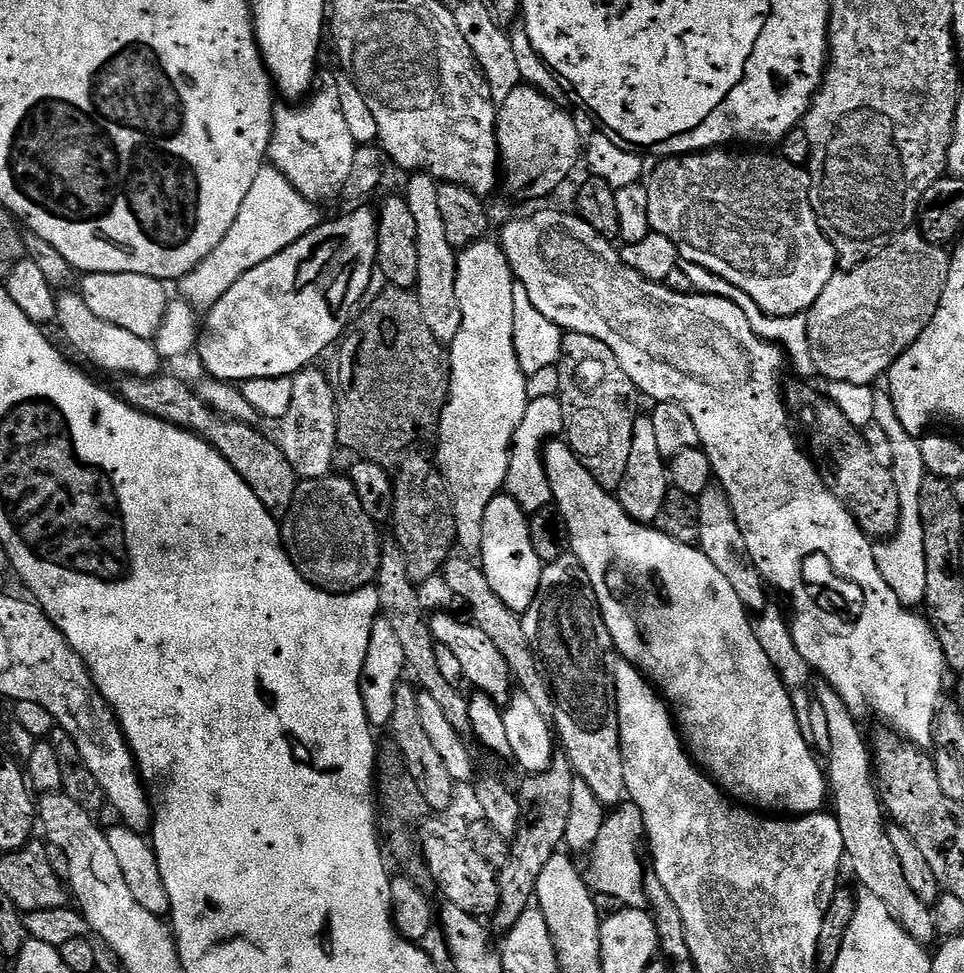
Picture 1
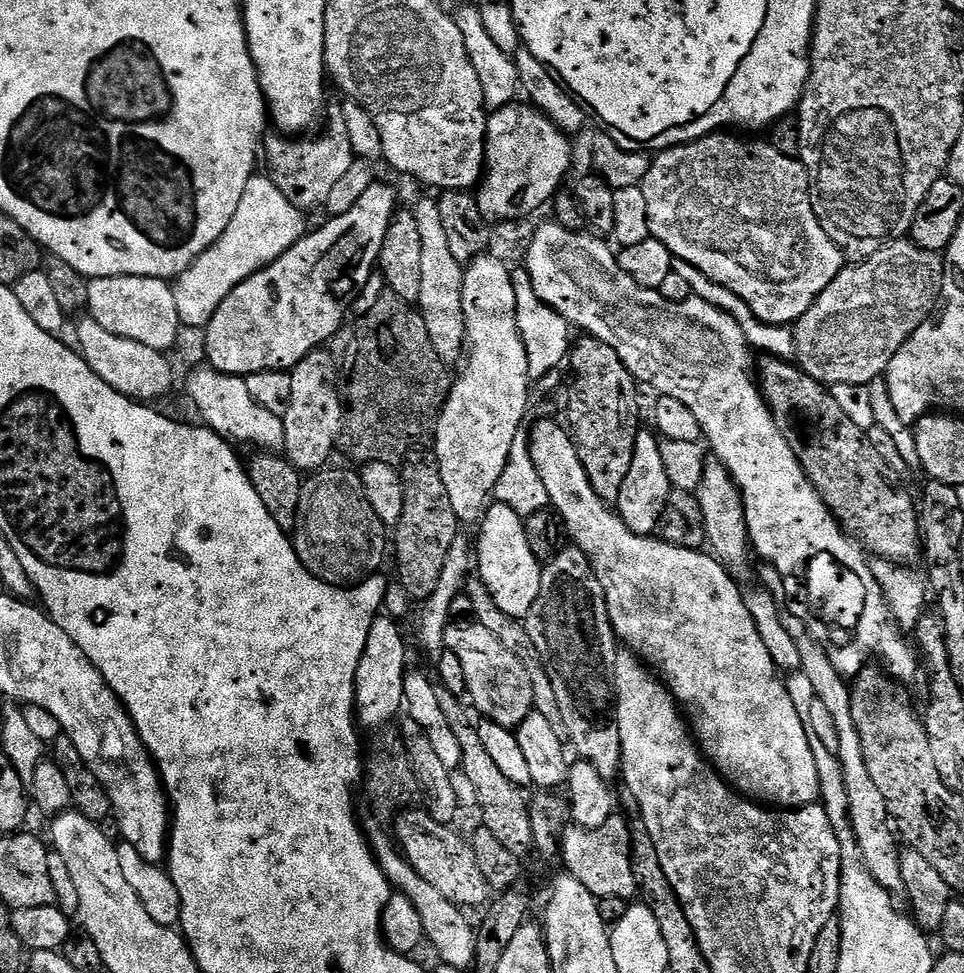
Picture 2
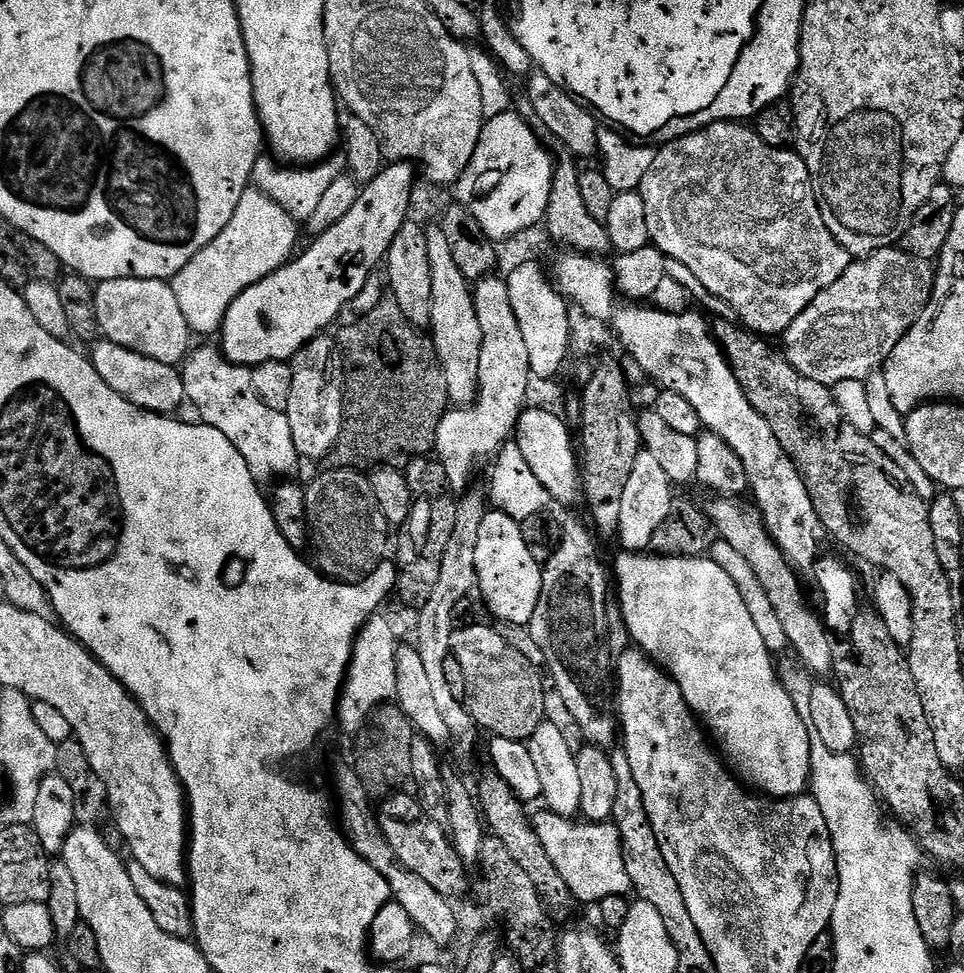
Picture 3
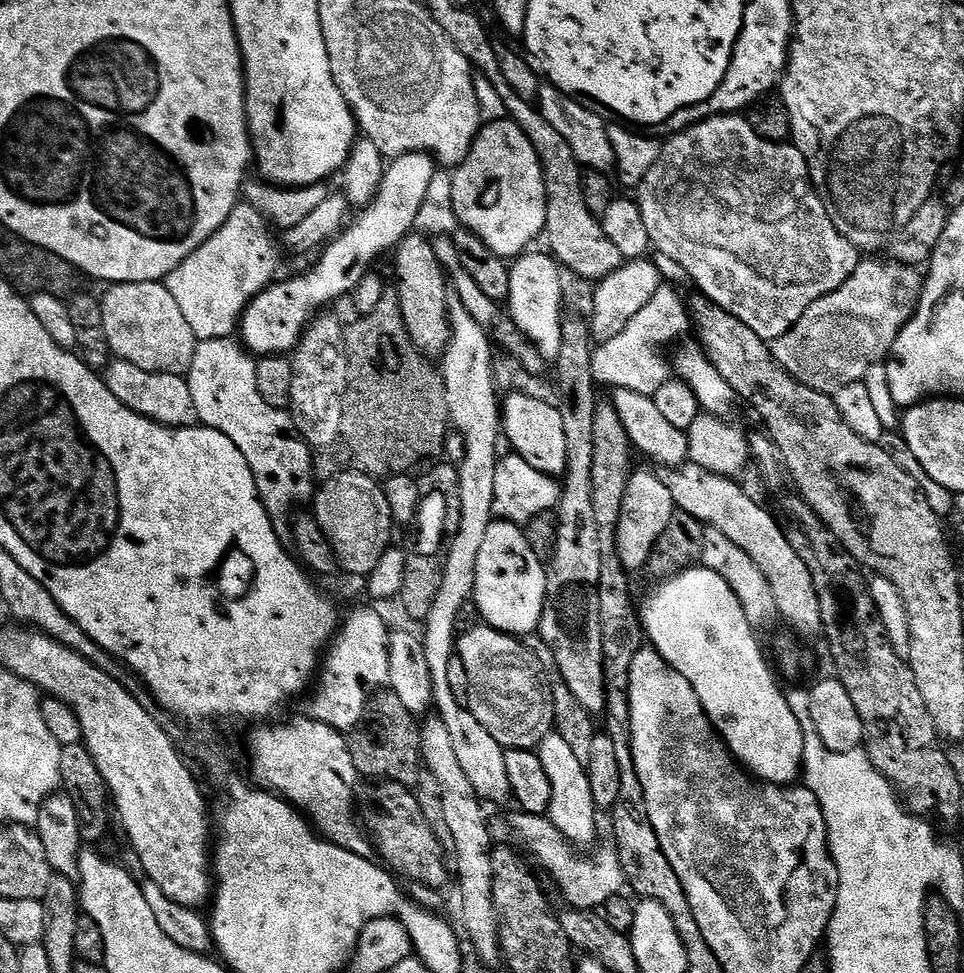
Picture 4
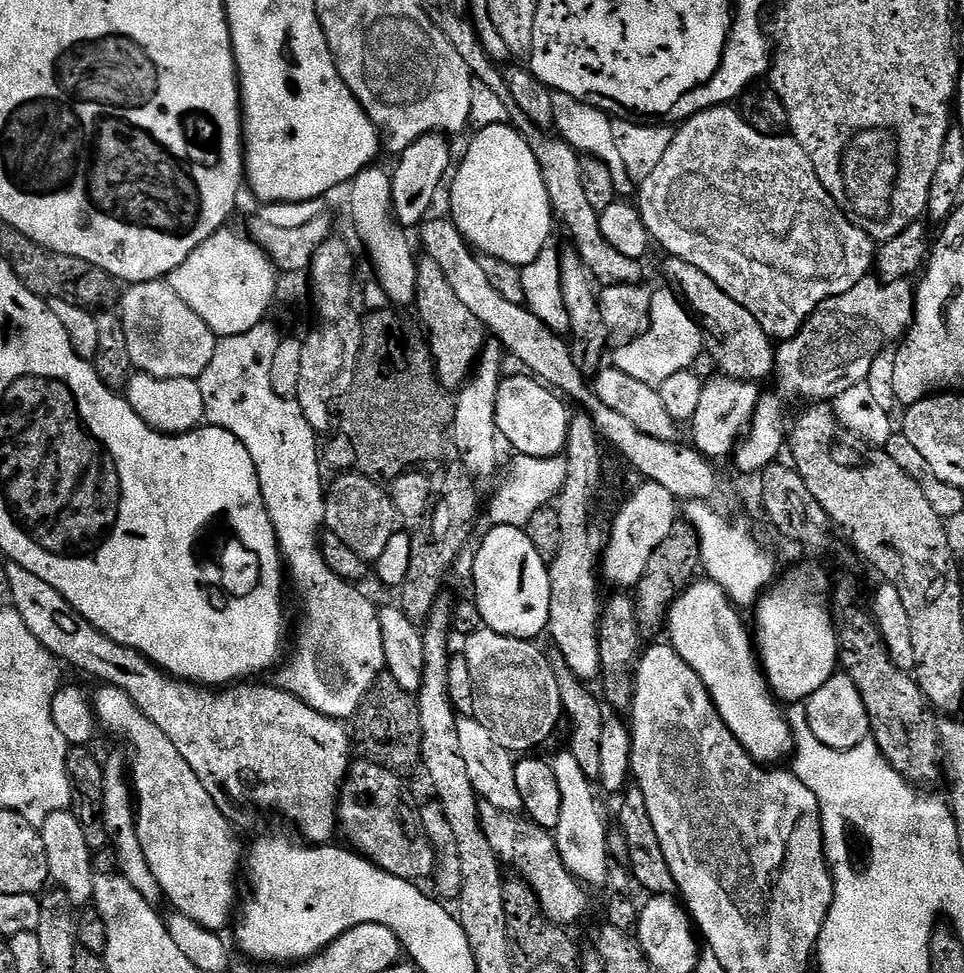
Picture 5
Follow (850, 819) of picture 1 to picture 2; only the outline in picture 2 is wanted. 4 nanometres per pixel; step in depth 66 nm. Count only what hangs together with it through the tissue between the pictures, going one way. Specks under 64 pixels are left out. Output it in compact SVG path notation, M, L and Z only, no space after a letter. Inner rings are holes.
M792 614L785 619L784 625L786 626L786 630L790 630L790 638L794 638L794 642L798 644L798 654L802 654L799 671L806 674L811 695L815 697L815 699L822 701L826 706L826 710L830 710L830 716L834 718L834 726L838 730L838 746L836 747L835 755L838 757L842 770L844 771L844 788L848 791L850 816L854 821L856 841L860 847L860 858L863 860L864 865L867 866L868 873L874 878L874 882L878 882L878 886L882 886L893 894L903 893L904 883L902 882L902 870L900 869L901 849L899 847L896 848L898 840L894 835L893 825L890 823L886 802L882 798L882 793L878 791L878 786L874 786L874 782L870 778L870 770L866 770L866 758L862 754L862 742L858 736L858 726L854 726L852 690L849 681L845 679L845 677L840 676L838 670L834 670L834 662L832 661L829 649L827 647L824 649L823 646L808 633L809 625L805 623L805 621L798 619L795 614Z

